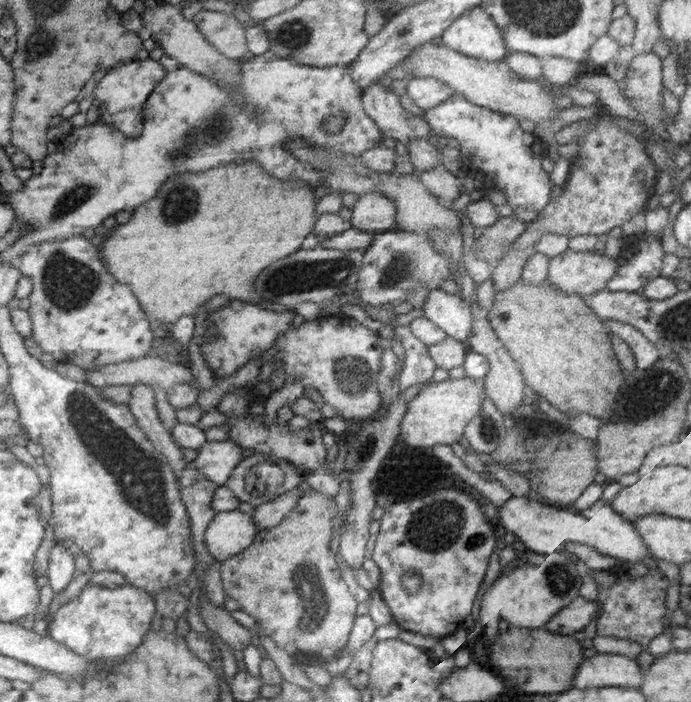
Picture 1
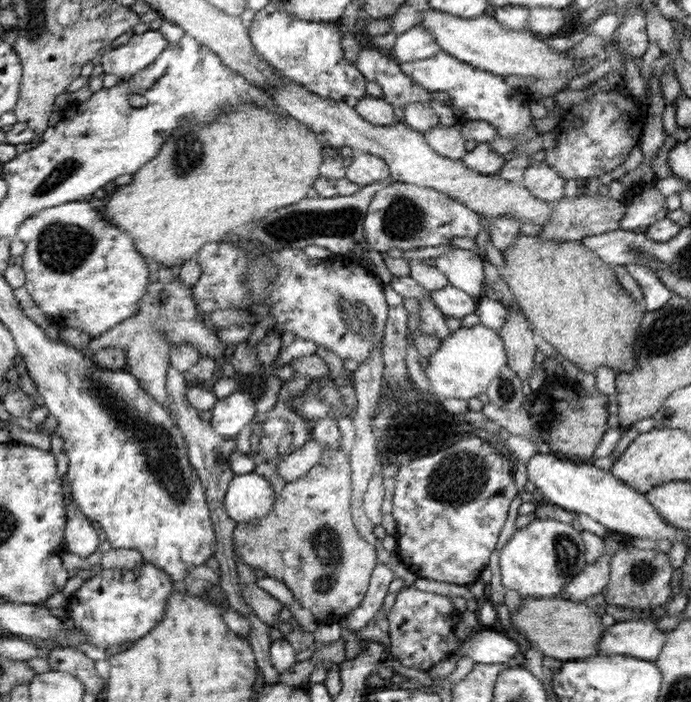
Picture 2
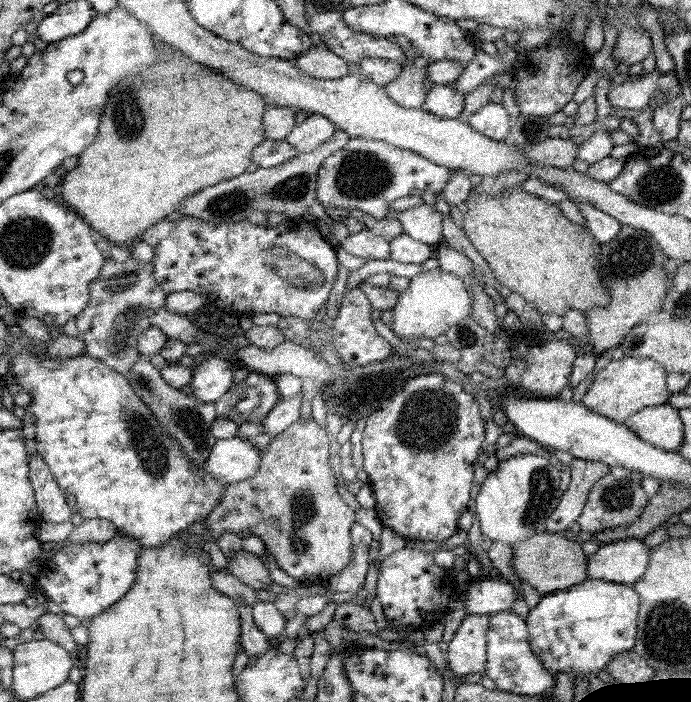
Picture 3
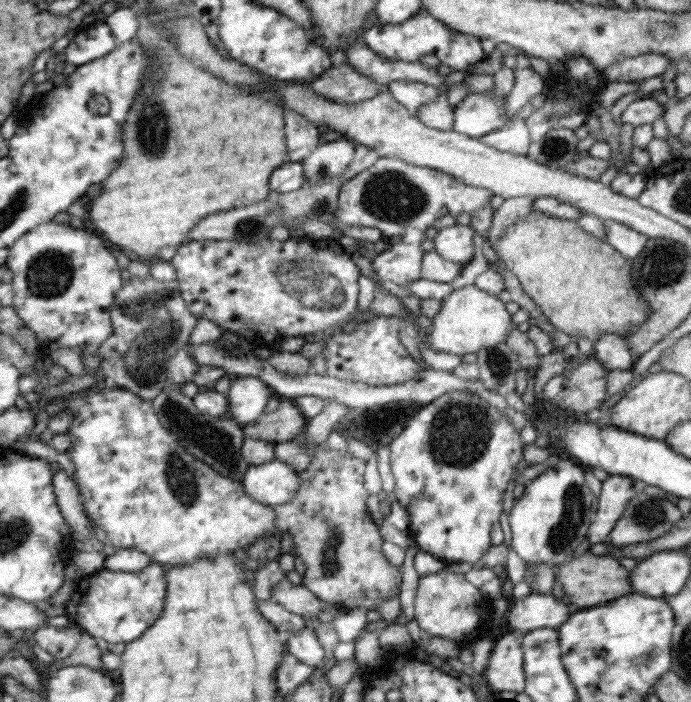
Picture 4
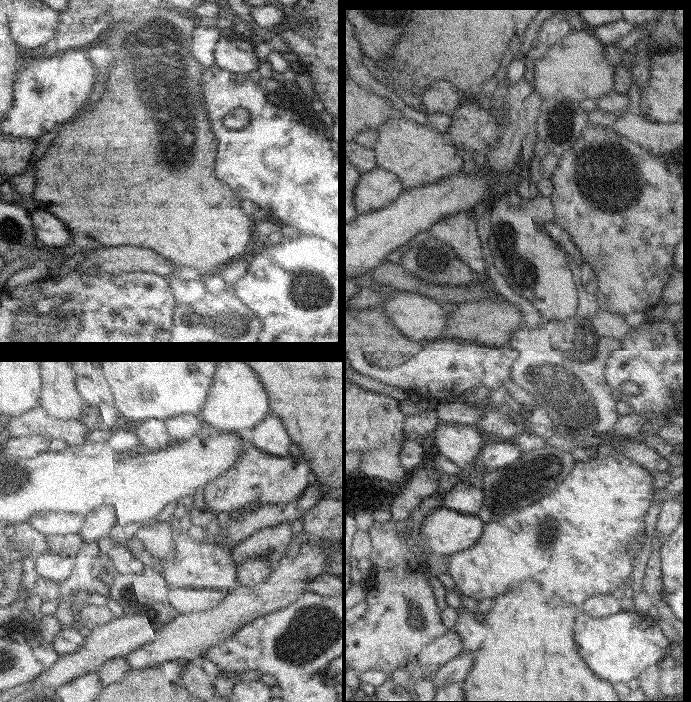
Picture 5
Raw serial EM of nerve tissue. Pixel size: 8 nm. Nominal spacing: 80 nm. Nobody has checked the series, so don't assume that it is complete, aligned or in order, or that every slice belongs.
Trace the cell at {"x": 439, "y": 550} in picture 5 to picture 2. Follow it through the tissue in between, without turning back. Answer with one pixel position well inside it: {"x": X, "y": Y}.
{"x": 249, "y": 497}

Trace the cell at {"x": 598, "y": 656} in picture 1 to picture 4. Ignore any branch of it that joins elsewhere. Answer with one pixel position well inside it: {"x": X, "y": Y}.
{"x": 663, "y": 575}

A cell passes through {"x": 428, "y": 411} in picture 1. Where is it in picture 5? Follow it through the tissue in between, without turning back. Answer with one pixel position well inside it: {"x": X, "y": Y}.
{"x": 577, "y": 68}

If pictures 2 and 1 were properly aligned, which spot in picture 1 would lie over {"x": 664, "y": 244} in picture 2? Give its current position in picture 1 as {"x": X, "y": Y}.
{"x": 655, "y": 304}

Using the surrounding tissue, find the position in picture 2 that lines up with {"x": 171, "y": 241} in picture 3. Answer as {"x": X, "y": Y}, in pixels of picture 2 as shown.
{"x": 219, "y": 257}

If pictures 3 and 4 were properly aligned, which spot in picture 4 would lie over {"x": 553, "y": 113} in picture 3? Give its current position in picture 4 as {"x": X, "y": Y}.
{"x": 576, "y": 130}

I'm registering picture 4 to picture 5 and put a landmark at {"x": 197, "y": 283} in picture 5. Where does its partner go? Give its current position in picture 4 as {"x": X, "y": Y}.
{"x": 151, "y": 257}

